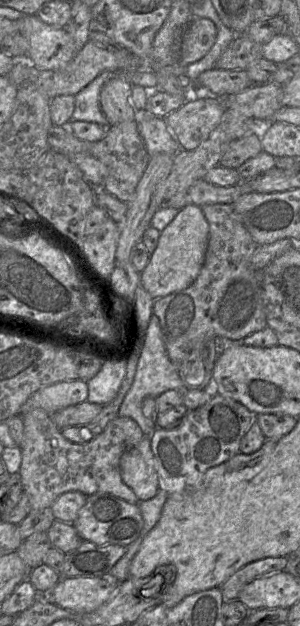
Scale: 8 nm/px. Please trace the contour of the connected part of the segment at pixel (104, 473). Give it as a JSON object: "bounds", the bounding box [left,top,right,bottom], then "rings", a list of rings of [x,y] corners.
{"bounds":[19,409,144,511],"rings":[[[33,409],[19,416],[22,417],[24,426],[23,441],[19,446],[22,454],[19,475],[31,511],[51,507],[61,494],[69,491],[78,491],[87,496],[98,492],[108,493],[130,504],[138,504],[136,494],[123,482],[120,473],[120,458],[123,453],[136,446],[144,437],[134,420],[118,416],[94,439],[76,444],[63,437],[51,415],[43,409]]]}

